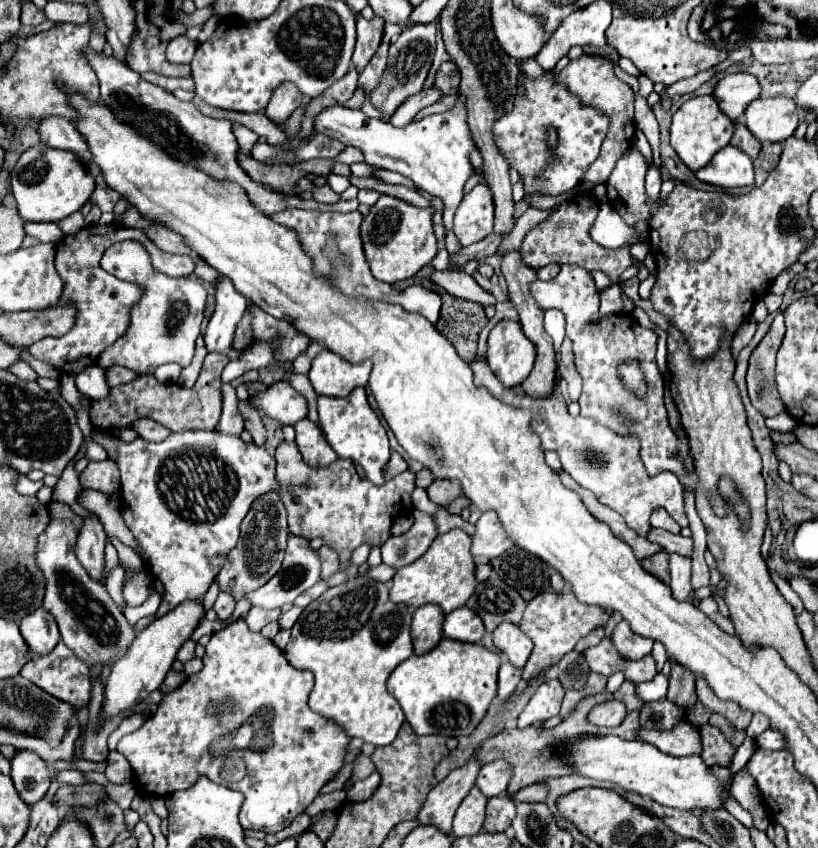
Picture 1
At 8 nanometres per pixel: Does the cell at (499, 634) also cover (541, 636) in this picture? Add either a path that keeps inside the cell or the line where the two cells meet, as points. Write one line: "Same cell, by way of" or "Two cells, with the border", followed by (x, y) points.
Two cells, with the border (518, 624), (519, 629), (521, 629), (521, 631), (523, 631), (523, 633), (533, 642), (533, 650), (531, 656), (529, 657), (527, 664), (522, 669)

